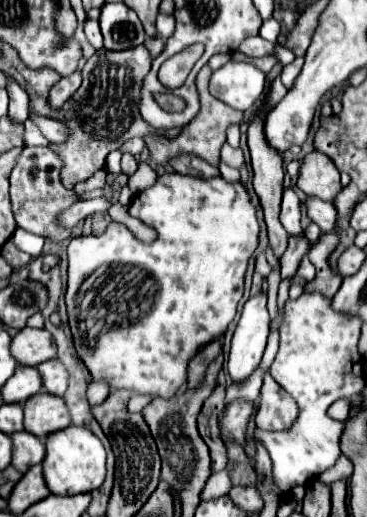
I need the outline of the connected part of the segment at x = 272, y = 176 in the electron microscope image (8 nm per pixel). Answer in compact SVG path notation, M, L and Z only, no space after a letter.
M257 117L249 131L247 131L247 137L249 137L249 151L251 151L251 165L253 165L253 189L255 193L259 195L261 199L261 207L263 207L263 213L265 213L265 223L267 223L267 231L269 231L269 243L271 243L271 249L277 257L281 257L287 249L287 231L283 229L281 221L279 221L279 211L281 211L281 193L283 193L283 175L285 175L285 169L283 169L283 161L281 161L281 153L277 153L273 147L267 145L265 141L265 135L263 135L263 117Z

